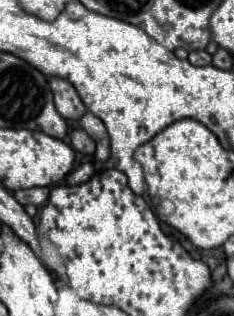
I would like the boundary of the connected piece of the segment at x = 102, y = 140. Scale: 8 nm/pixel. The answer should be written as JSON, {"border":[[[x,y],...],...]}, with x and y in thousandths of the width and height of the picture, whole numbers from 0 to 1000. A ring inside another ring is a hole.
{"border":[[[359,358],[359,370],[342,377],[342,402],[410,446],[410,509],[436,509],[436,497],[462,497],[453,491],[453,459],[462,459],[462,421],[453,421],[453,402],[444,389],[402,364],[402,358]]]}

